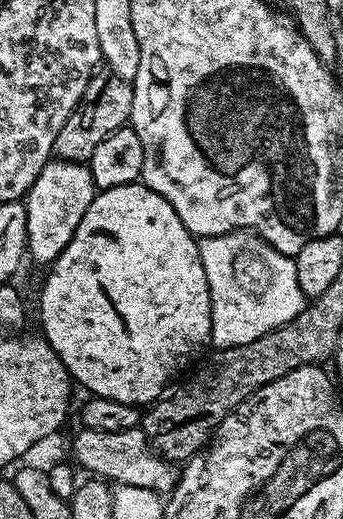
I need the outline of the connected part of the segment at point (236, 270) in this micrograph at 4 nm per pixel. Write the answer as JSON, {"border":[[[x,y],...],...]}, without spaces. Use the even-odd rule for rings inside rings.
{"border":[[[235,230],[222,236],[201,238],[198,245],[212,301],[213,347],[250,344],[303,312],[306,299],[302,288],[298,288],[295,257],[278,253],[259,234]]]}

